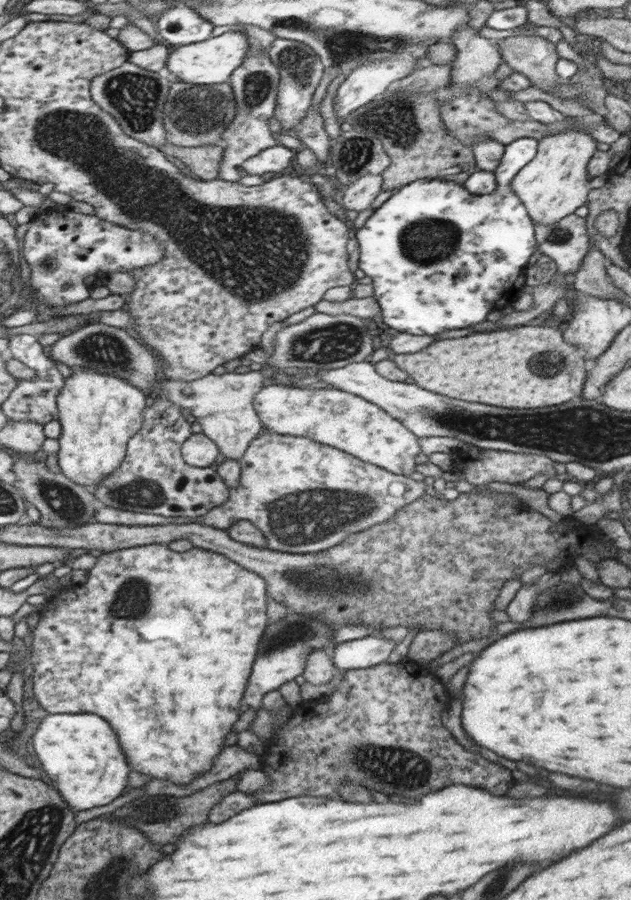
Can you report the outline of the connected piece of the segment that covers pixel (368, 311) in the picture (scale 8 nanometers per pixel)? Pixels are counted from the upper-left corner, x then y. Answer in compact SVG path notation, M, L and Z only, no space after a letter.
M373 296L364 298L352 297L344 302L330 302L330 300L322 299L317 302L315 308L320 313L330 315L350 314L367 321L381 314L381 306Z

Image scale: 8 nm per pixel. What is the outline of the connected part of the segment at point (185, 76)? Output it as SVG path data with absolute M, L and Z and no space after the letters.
M229 31L202 42L179 45L168 57L165 68L174 74L172 78L185 83L220 85L228 82L235 70L245 64L250 48L251 38L248 33Z

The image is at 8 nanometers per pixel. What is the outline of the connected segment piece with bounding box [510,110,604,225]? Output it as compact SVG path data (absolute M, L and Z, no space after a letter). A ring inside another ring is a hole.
M594 113L582 117L572 117L574 128L570 130L568 124L558 134L547 135L538 141L536 156L523 166L510 182L510 187L522 204L526 207L532 222L542 225L553 225L564 217L576 212L584 205L590 196L590 179L588 163L594 152L599 150L598 141L590 134L578 130L580 126L598 124L604 116ZM578 126L578 128L576 128Z

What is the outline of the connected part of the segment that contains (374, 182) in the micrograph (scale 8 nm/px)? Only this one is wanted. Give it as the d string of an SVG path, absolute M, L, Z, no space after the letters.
M368 174L362 175L358 180L346 185L341 202L343 208L356 210L356 212L366 210L382 191L382 183L381 174Z

